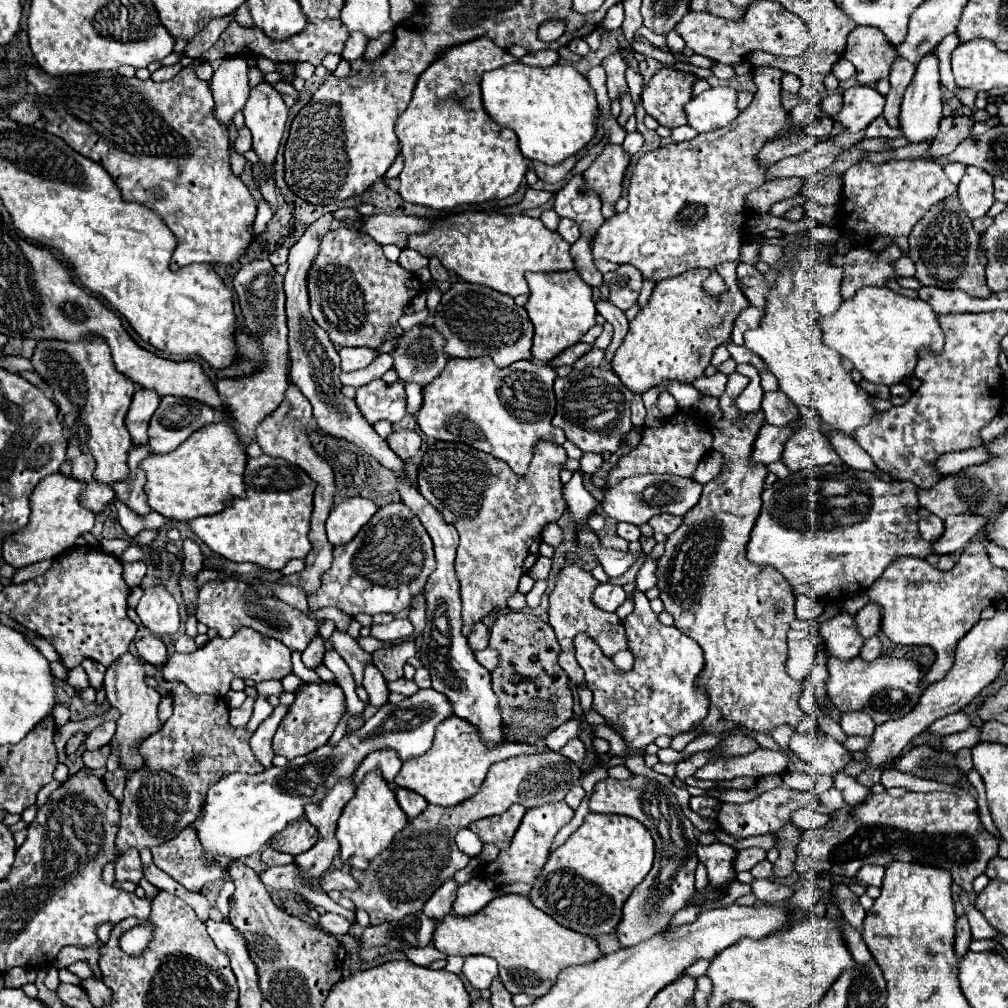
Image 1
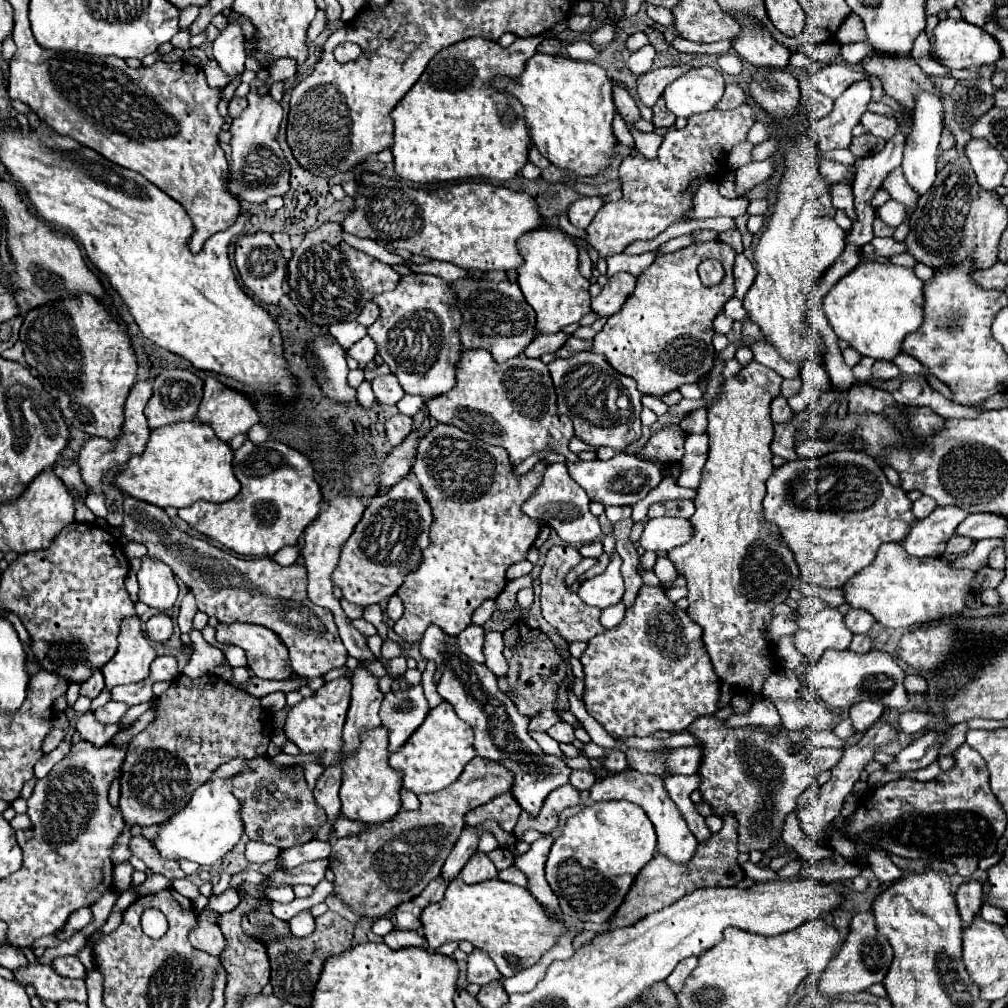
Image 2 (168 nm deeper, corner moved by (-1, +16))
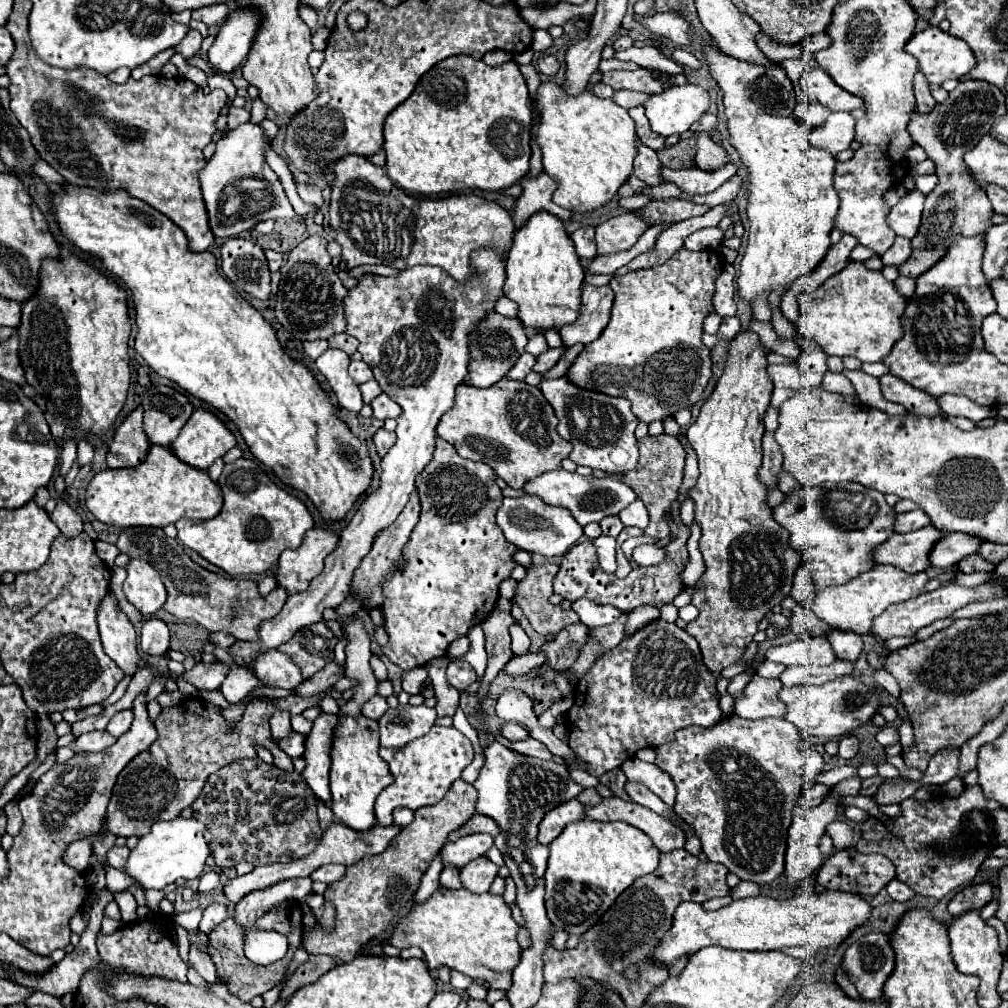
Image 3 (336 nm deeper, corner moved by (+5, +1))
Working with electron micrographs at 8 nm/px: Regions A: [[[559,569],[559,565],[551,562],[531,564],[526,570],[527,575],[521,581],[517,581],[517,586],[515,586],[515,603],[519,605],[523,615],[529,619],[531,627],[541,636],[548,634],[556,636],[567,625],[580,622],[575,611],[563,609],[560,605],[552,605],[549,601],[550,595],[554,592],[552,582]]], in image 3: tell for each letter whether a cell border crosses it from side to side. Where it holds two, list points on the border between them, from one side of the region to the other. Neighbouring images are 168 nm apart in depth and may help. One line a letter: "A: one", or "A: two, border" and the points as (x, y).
A: one

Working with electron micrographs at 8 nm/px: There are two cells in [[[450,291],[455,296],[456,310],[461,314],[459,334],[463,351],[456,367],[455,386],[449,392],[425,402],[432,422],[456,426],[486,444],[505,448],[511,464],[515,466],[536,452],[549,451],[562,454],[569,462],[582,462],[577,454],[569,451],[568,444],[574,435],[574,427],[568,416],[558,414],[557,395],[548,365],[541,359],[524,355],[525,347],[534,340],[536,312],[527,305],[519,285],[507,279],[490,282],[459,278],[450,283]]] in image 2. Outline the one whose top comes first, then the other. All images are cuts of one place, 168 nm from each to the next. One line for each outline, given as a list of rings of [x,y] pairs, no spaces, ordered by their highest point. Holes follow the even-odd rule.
[[[459,278],[450,283],[450,291],[455,296],[455,307],[461,314],[459,327],[462,349],[485,348],[496,363],[522,354],[525,347],[534,340],[536,312],[527,305],[521,288],[507,279],[501,282]]]
[[[473,348],[460,352],[455,386],[449,392],[426,401],[425,408],[428,409],[432,422],[456,426],[477,436],[486,444],[505,448],[511,464],[515,466],[536,452],[549,451],[562,454],[569,462],[582,462],[577,454],[569,451],[569,440],[574,435],[573,423],[568,416],[558,414],[556,401],[557,395],[548,365],[541,359],[531,359],[522,353],[507,362],[496,363],[485,348]]]

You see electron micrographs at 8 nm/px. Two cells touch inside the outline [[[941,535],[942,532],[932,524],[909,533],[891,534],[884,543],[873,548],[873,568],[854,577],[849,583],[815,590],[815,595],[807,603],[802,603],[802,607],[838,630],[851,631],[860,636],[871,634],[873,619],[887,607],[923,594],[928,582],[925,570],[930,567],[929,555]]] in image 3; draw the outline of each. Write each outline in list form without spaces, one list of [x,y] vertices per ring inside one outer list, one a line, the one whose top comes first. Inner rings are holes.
[[[926,525],[909,533],[894,533],[873,548],[874,565],[892,565],[905,573],[925,572],[930,567],[929,555],[942,532]]]
[[[874,565],[869,571],[851,579],[849,583],[815,590],[815,595],[807,603],[802,603],[802,607],[811,611],[815,617],[821,619],[828,626],[833,626],[838,630],[851,631],[860,636],[869,635],[873,619],[893,604],[922,595],[927,582],[928,577],[925,572],[910,574],[892,565]]]

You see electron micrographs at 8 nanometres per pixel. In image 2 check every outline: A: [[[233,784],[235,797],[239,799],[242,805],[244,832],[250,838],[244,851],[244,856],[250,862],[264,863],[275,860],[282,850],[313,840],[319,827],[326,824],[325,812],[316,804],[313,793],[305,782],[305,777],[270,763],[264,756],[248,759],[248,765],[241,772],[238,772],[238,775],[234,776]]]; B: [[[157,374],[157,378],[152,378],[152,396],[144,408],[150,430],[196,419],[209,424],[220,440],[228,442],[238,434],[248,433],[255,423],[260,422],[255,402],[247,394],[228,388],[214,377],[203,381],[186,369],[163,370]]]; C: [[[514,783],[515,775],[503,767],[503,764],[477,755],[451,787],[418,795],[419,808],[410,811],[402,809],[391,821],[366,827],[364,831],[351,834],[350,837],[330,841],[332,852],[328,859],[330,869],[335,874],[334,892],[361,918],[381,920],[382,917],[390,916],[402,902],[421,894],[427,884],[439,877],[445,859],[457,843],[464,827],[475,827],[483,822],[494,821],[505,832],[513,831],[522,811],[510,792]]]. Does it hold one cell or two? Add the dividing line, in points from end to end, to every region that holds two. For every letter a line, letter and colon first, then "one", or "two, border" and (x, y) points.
A: two, border (250, 840), (259, 840), (275, 845), (281, 850)
B: two, border (204, 381), (202, 399), (196, 411), (196, 418)
C: two, border (509, 791), (495, 795), (485, 803), (471, 809), (464, 816), (464, 824), (466, 826)

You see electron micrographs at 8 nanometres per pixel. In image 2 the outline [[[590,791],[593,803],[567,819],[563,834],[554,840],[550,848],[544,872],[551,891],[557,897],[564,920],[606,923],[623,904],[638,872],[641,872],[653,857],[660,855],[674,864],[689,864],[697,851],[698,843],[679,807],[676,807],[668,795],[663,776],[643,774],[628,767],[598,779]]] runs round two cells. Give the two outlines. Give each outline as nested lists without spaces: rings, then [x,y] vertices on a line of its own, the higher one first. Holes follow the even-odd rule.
[[[628,767],[623,771],[612,773],[606,778],[598,779],[590,791],[590,799],[593,802],[625,800],[641,807],[655,829],[656,855],[666,857],[670,862],[680,865],[689,864],[689,861],[692,860],[697,851],[697,839],[688,827],[686,820],[683,819],[679,807],[676,807],[675,802],[668,795],[664,787],[663,776],[643,774],[643,772]]]
[[[602,801],[589,804],[567,819],[563,834],[554,840],[545,863],[545,879],[555,893],[564,920],[606,923],[623,904],[638,872],[656,857],[657,837],[651,820],[632,802]]]

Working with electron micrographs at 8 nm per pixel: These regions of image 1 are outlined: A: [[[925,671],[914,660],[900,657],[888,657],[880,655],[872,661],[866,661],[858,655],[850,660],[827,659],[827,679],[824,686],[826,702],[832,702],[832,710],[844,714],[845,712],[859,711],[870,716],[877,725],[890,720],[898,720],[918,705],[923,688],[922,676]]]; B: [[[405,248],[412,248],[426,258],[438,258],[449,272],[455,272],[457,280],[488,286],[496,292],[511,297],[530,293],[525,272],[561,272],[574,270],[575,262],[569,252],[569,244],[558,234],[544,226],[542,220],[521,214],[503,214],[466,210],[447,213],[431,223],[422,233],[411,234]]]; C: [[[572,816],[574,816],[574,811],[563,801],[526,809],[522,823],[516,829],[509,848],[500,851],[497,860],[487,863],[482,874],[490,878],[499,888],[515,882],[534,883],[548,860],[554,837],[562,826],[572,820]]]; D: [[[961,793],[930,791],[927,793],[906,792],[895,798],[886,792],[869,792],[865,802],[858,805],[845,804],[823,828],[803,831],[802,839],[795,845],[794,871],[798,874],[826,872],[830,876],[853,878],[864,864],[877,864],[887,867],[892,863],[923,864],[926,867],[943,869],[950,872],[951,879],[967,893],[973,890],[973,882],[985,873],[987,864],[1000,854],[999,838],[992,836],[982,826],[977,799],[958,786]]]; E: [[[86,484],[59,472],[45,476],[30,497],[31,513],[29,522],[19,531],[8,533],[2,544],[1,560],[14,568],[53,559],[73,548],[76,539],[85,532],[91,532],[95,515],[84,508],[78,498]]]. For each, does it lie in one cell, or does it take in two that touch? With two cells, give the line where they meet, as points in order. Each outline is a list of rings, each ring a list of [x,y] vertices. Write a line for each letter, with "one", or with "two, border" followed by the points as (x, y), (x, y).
A: one
B: one
C: one
D: one
E: one

